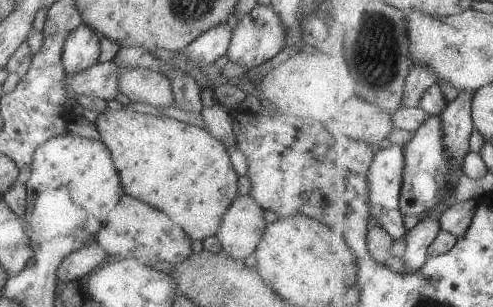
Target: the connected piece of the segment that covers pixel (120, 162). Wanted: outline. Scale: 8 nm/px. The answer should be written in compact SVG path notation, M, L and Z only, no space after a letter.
M108 108L97 115L94 124L110 152L124 194L165 213L191 241L215 235L222 215L238 195L239 178L220 141L204 128L125 109Z

